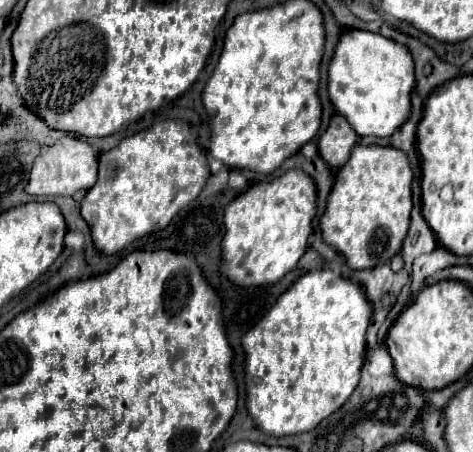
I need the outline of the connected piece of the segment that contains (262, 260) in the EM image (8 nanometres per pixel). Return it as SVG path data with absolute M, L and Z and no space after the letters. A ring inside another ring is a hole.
M291 169L269 183L251 185L225 209L225 235L221 243L219 273L239 287L261 287L277 283L297 265L297 261L307 251L315 209L315 183L301 169Z

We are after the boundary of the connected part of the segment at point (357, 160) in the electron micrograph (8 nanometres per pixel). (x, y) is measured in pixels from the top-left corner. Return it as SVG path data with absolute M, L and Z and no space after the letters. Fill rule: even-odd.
M355 145L349 161L335 175L335 183L327 199L327 209L319 221L323 241L339 251L351 269L371 269L395 257L401 251L411 221L411 181L413 173L403 151L395 147Z

